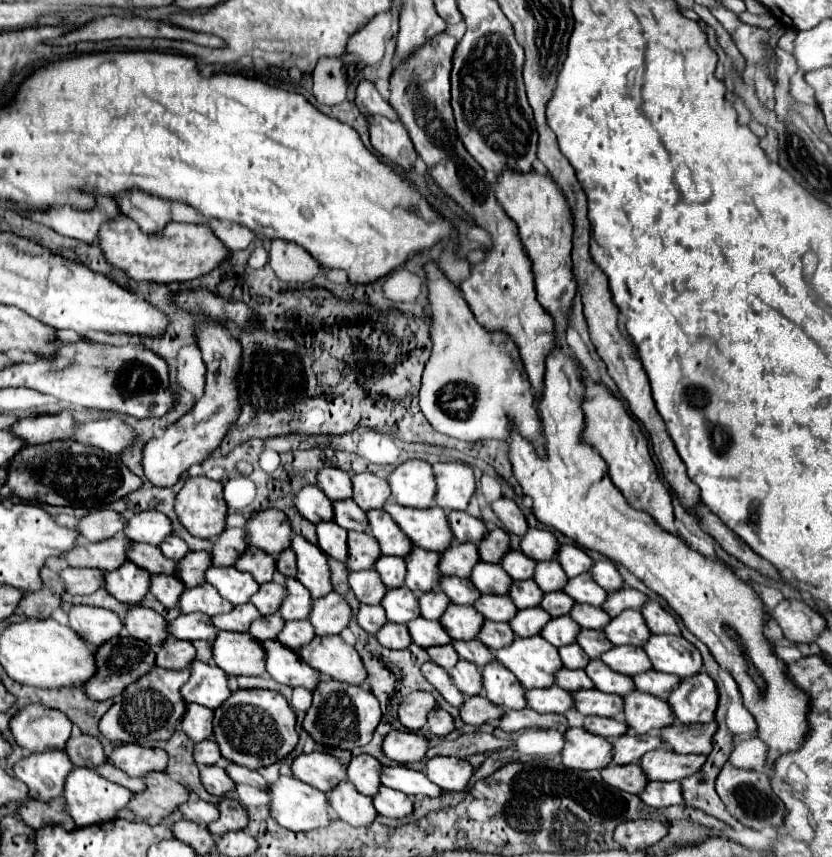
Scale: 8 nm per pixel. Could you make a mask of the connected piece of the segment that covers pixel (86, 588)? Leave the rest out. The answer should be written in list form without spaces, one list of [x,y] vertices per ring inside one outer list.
[[[65,568],[59,576],[67,594],[93,594],[103,584],[103,572],[95,568]]]

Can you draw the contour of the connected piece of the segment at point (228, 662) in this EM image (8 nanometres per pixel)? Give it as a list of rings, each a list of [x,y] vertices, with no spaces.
[[[219,632],[215,640],[211,642],[211,652],[213,652],[213,662],[225,670],[229,676],[261,676],[265,672],[263,666],[263,646],[251,634],[241,634],[241,632]]]

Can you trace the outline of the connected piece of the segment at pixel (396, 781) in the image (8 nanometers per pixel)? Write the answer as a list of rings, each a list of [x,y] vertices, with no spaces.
[[[383,766],[381,772],[381,784],[399,792],[405,792],[409,796],[439,796],[441,788],[431,784],[431,780],[417,770],[411,770],[407,766]]]

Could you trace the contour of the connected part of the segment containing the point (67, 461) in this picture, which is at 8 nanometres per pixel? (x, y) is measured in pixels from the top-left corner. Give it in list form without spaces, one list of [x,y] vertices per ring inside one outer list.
[[[53,440],[39,446],[21,448],[7,466],[5,486],[13,490],[13,496],[27,502],[41,502],[51,506],[73,506],[99,510],[113,502],[113,496],[127,496],[141,486],[135,476],[117,454],[109,454],[95,446],[85,446],[75,440]]]

